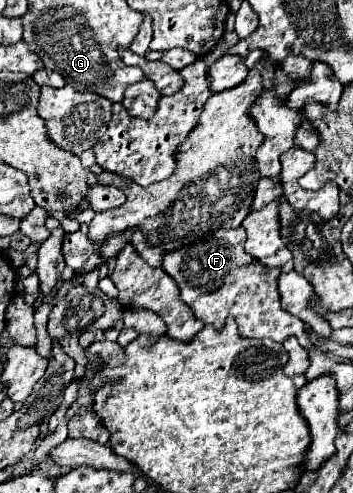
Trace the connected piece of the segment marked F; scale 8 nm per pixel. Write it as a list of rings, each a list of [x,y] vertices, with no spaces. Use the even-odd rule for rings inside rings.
[[[244,227],[218,229],[200,243],[164,253],[162,269],[176,281],[182,301],[204,325],[220,329],[226,317],[232,315],[242,337],[270,337],[282,343],[286,337],[294,335],[302,347],[310,347],[312,343],[306,337],[304,323],[280,307],[280,269],[264,267],[258,259],[252,259],[252,255],[244,251],[244,239]]]

